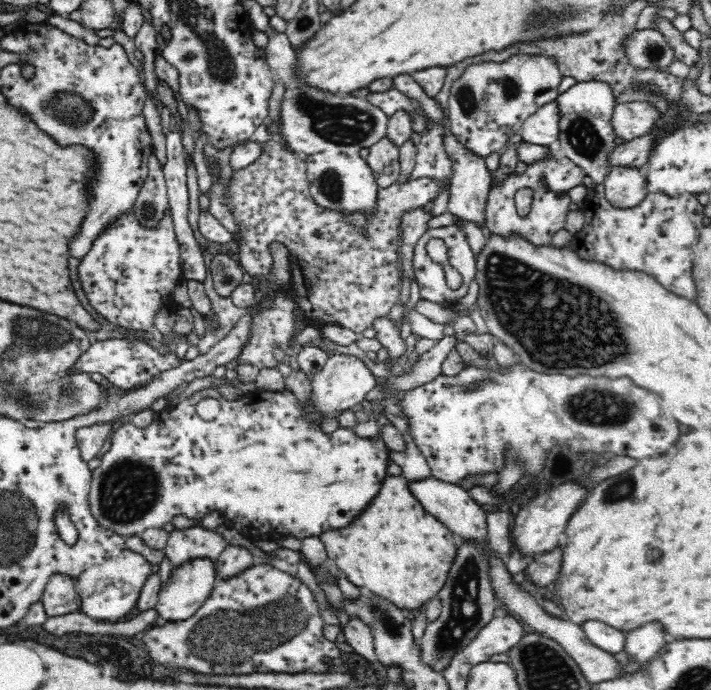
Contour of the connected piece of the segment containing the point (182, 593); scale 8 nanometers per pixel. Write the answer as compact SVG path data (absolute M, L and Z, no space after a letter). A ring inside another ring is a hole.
M192 560L192 562L186 562L182 566L176 567L176 570L171 572L166 587L160 591L158 602L154 606L157 613L155 624L188 620L194 616L204 600L210 596L212 588L218 581L214 570L214 560Z

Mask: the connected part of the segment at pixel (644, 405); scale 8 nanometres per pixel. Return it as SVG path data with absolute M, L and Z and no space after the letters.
M518 359L516 361L516 364L513 365L510 368L505 369L504 368L504 373L498 373L496 371L482 371L481 369L478 369L477 367L471 366L471 365L465 365L465 367L455 376L446 376L443 374L438 375L435 377L432 382L429 383L423 383L419 387L414 387L413 389L410 389L406 394L405 397L400 401L400 406L402 406L404 412L410 416L410 420L408 420L408 424L410 425L410 434L412 435L412 438L414 439L414 442L416 442L416 446L418 449L420 449L420 452L424 457L426 458L426 461L428 462L428 467L430 467L430 472L432 473L432 476L434 478L438 478L439 480L451 483L456 485L458 481L462 481L463 478L466 478L468 474L482 474L482 472L498 472L500 468L503 467L505 458L505 451L512 451L514 455L518 455L518 459L522 459L524 461L524 467L525 467L525 472L526 474L538 474L542 470L542 466L544 466L544 460L546 460L546 456L549 456L549 453L551 449L558 447L558 446L568 446L570 450L574 451L575 453L580 453L580 452L595 452L596 454L606 452L607 450L611 450L616 456L626 456L632 459L635 459L636 461L642 461L646 458L652 458L652 457L660 457L663 455L668 454L668 450L674 446L674 443L678 441L678 438L680 438L680 428L679 428L679 423L676 422L672 418L672 413L670 412L670 409L668 406L666 406L666 403L662 400L662 397L659 396L659 394L656 393L651 393L649 390L640 388L628 377L622 377L622 378L615 378L615 379L608 379L608 377L590 377L588 375L578 375L578 376L573 376L573 377L568 377L566 375L560 375L560 374L540 374L536 373L530 369L523 368L521 364L519 364Z

